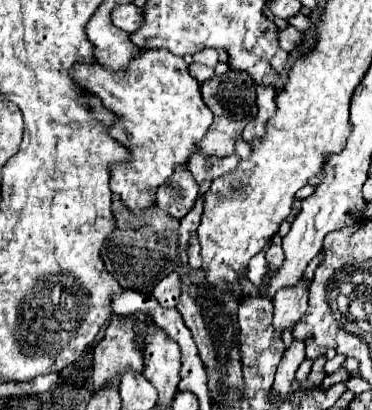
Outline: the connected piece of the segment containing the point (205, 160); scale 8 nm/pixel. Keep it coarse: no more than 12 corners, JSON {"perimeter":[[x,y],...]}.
{"perimeter":[[197,152],[189,170],[197,184],[231,172],[241,158],[237,154],[215,158]]}

